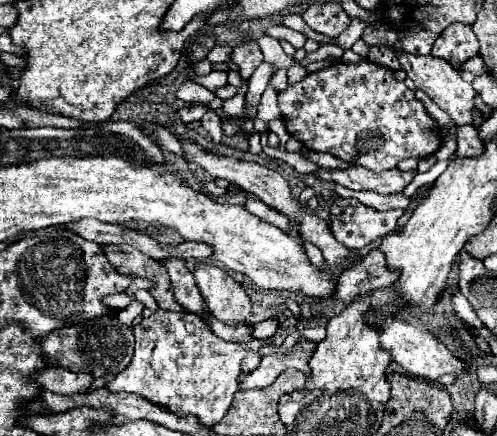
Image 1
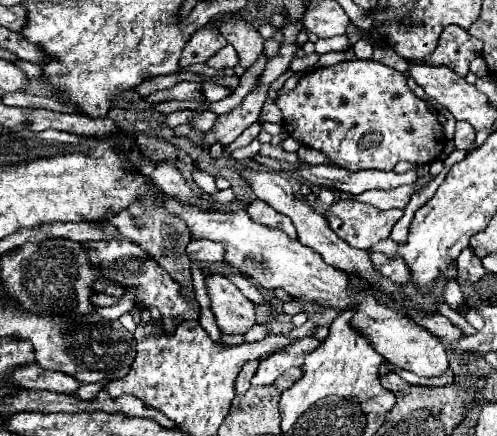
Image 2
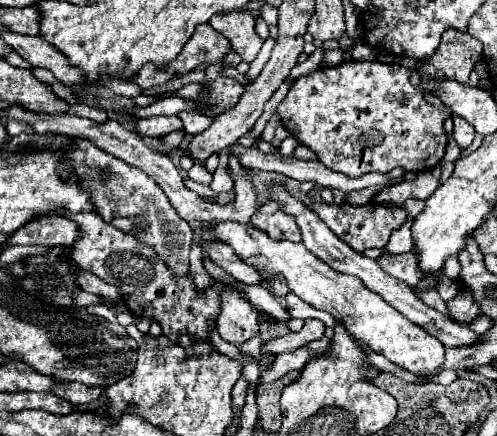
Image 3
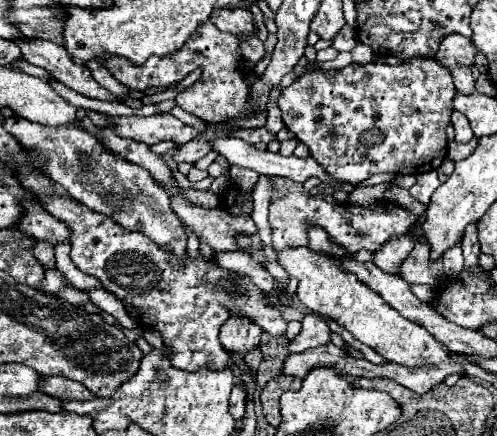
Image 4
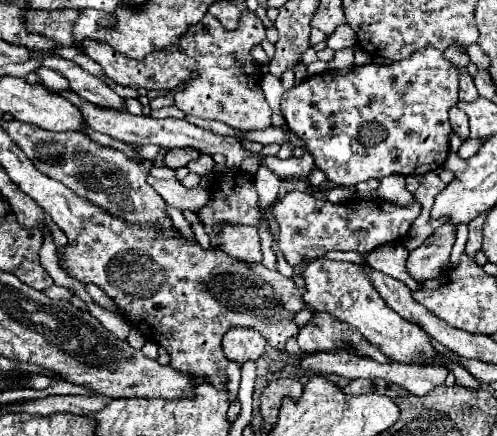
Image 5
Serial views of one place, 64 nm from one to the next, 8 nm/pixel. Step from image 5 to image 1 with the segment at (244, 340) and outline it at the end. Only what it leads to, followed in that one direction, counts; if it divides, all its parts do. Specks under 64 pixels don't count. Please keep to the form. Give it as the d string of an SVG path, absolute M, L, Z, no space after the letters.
M196 260L192 276L206 300L208 310L218 320L232 326L248 324L246 318L250 316L252 306L242 284L230 278L222 268L200 260Z

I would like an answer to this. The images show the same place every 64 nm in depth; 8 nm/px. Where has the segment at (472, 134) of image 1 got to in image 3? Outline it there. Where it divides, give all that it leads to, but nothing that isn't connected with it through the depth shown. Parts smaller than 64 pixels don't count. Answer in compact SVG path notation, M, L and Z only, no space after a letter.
M454 116L452 120L454 120L454 134L452 134L454 140L458 142L460 148L468 148L472 144L472 140L474 140L474 134L476 134L474 128L460 116Z

